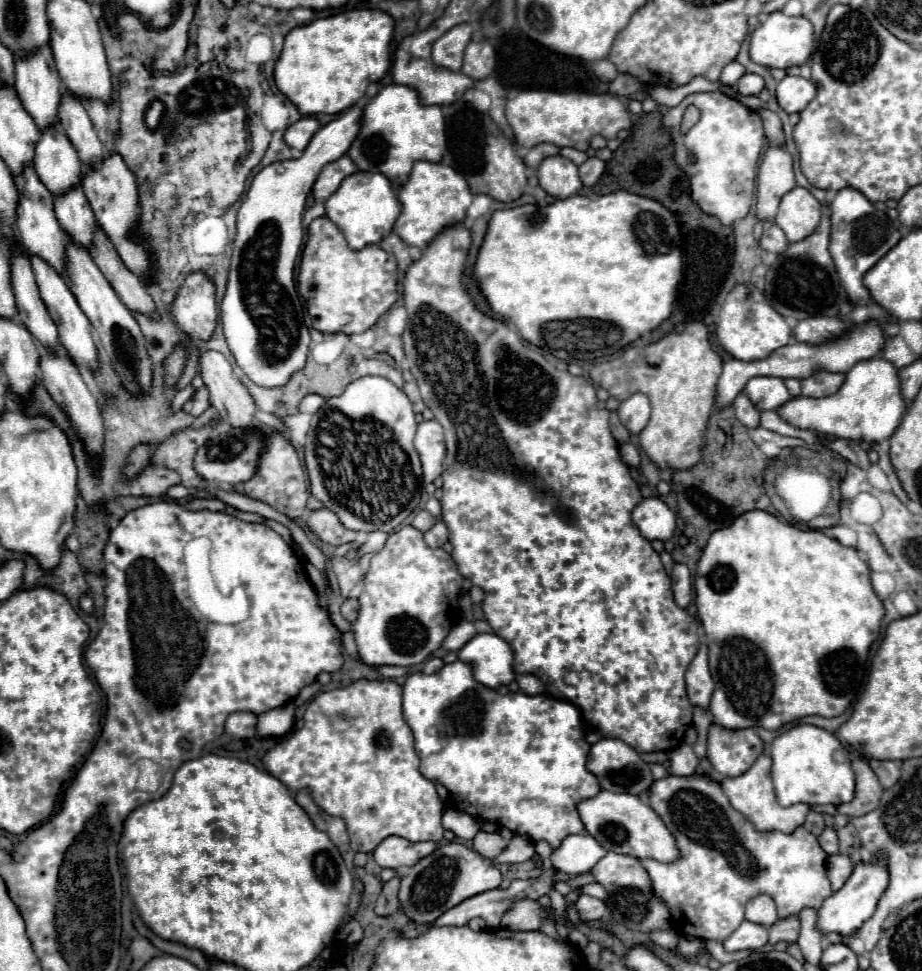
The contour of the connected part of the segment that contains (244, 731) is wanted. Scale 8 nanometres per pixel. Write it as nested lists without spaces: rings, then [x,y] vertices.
[[[233,712],[225,722],[225,732],[233,738],[253,738],[257,716],[253,712]]]

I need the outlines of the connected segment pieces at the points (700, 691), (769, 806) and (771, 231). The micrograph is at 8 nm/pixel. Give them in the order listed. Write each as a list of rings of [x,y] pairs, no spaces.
[[[707,644],[699,646],[697,656],[693,658],[693,662],[685,672],[685,682],[687,682],[687,696],[691,706],[699,706],[707,710],[713,694],[713,680],[707,664]]]
[[[763,754],[759,756],[759,760],[741,776],[737,778],[727,778],[721,782],[723,792],[727,794],[731,806],[741,812],[753,826],[757,832],[771,832],[771,830],[779,830],[785,834],[791,834],[795,828],[799,828],[805,822],[807,812],[811,810],[807,804],[793,804],[793,806],[781,806],[775,798],[775,788],[773,788],[773,780],[771,780],[771,756]]]
[[[769,224],[765,230],[763,230],[763,236],[759,240],[761,248],[767,250],[767,252],[783,252],[787,248],[787,238],[783,234],[783,230],[777,226],[777,224]]]

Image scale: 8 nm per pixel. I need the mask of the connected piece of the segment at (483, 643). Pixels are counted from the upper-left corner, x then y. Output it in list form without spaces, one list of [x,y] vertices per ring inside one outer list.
[[[477,634],[471,638],[459,650],[459,660],[469,664],[475,680],[487,688],[507,686],[515,678],[511,648],[497,634]]]

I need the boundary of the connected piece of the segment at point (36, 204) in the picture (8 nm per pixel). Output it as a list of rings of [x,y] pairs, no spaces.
[[[31,164],[23,166],[23,172],[17,174],[13,178],[15,188],[19,192],[19,200],[17,200],[17,208],[15,208],[15,228],[19,234],[19,240],[23,242],[25,250],[29,254],[37,254],[43,260],[47,260],[57,272],[63,272],[63,250],[65,250],[65,232],[61,230],[61,226],[55,220],[55,212],[53,212],[53,204],[51,204],[51,192],[45,188],[45,184],[39,180],[35,168]]]

